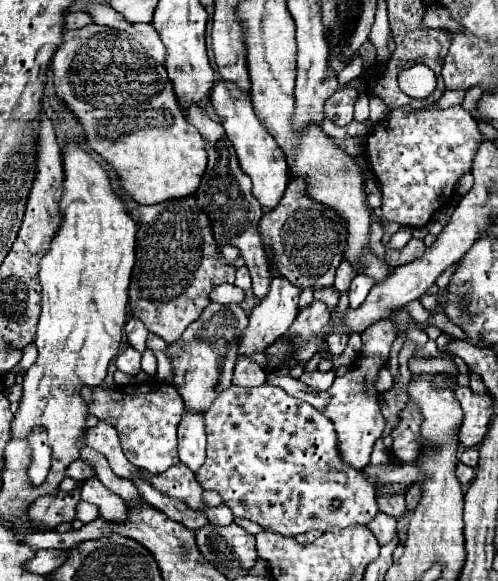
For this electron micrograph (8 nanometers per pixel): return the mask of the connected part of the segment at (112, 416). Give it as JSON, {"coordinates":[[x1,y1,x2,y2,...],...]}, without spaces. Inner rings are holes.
{"coordinates":[[150,381,118,387,116,391,108,391,106,387,94,387,88,411,116,427,126,459,138,469,146,469,156,475,180,461,176,451,176,429,180,423,180,415,184,413,184,403,174,385]]}

